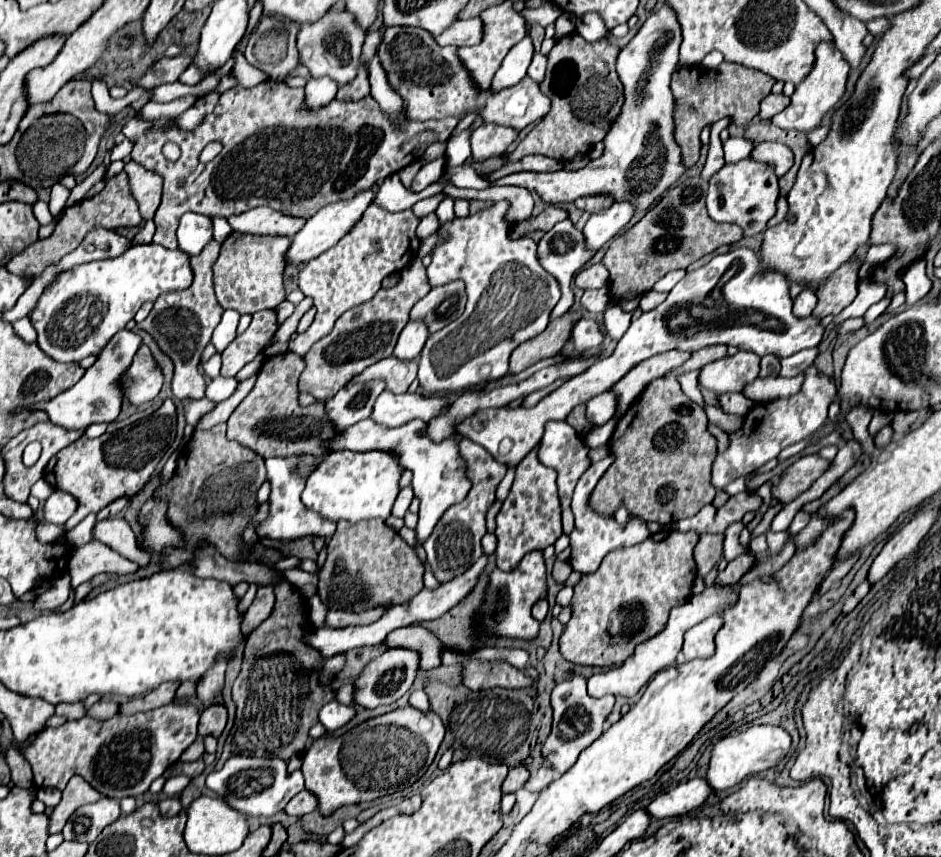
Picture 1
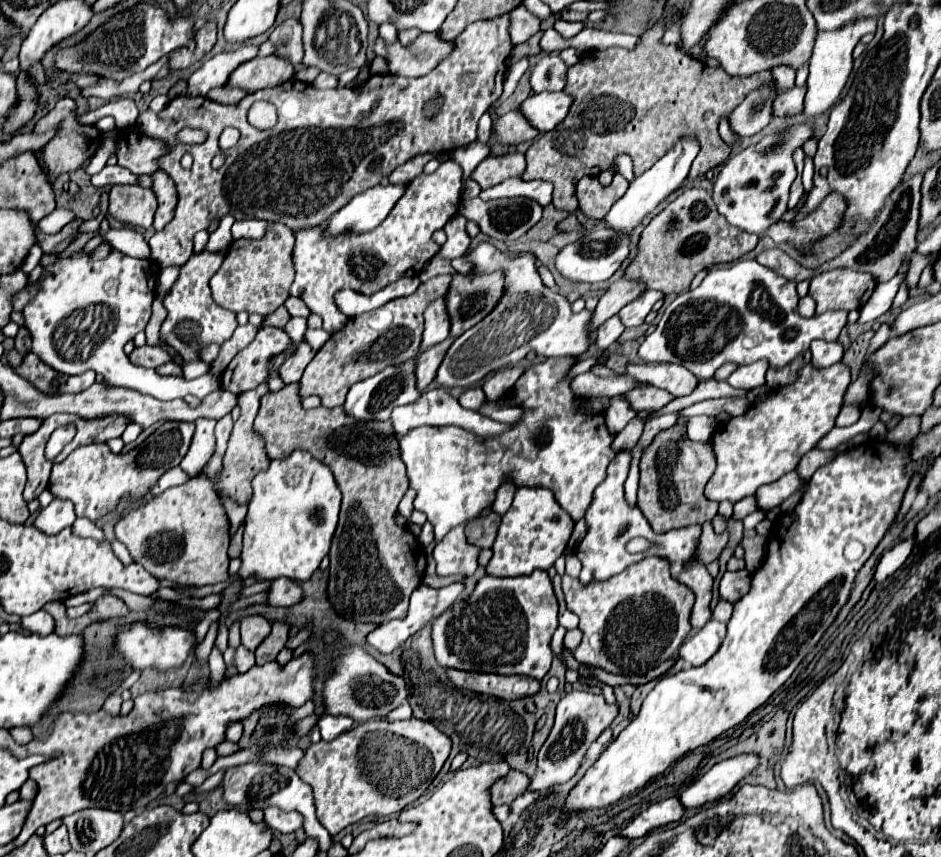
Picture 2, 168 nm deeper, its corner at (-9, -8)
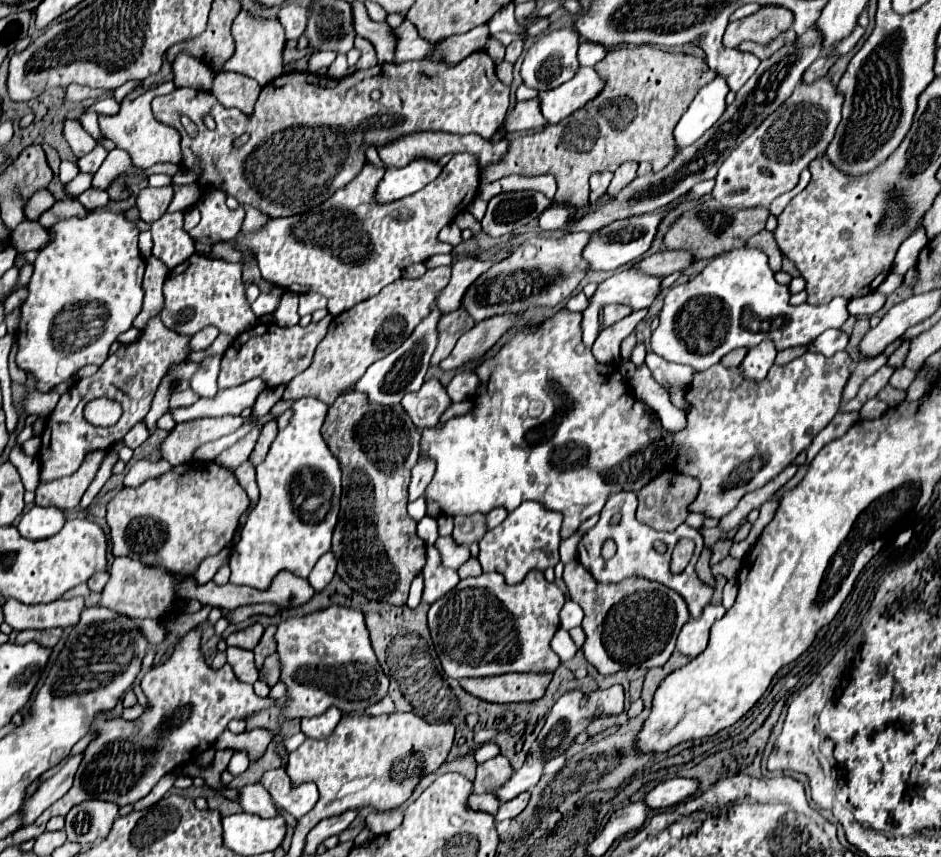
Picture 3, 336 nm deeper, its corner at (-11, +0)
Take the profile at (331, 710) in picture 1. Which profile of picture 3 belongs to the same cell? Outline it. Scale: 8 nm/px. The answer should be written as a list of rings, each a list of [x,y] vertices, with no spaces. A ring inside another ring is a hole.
[[[329,708],[325,714],[301,720],[301,732],[307,738],[325,738],[337,726],[339,718],[341,718],[341,710]]]

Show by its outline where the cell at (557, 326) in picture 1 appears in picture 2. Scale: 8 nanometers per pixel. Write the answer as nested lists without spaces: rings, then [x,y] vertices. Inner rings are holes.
[[[625,278],[611,284],[607,294],[599,300],[599,304],[593,312],[593,318],[589,322],[589,330],[597,330],[607,318],[615,316],[625,304],[635,300],[641,292],[643,292],[643,286],[639,282],[631,282],[631,280],[625,280]]]

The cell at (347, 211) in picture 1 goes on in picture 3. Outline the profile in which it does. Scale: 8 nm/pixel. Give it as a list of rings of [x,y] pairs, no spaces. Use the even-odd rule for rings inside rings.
[[[415,158],[403,168],[387,168],[385,178],[377,188],[377,202],[393,202],[415,194],[441,174],[443,166],[437,160]]]

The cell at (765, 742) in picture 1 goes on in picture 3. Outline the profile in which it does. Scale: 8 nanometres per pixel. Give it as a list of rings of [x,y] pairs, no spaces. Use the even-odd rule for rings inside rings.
[[[673,778],[673,780],[661,782],[651,792],[645,794],[643,804],[649,810],[669,808],[669,806],[675,806],[675,804],[683,802],[685,798],[689,798],[697,790],[697,786],[699,786],[697,780],[691,780],[691,778]]]

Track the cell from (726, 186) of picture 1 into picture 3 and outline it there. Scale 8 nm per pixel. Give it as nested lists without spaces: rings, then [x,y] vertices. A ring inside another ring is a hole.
[[[819,76],[811,84],[799,82],[793,94],[757,130],[743,140],[721,164],[715,176],[713,198],[727,208],[769,206],[777,196],[793,190],[811,160],[825,154],[841,122],[843,98],[831,78]]]

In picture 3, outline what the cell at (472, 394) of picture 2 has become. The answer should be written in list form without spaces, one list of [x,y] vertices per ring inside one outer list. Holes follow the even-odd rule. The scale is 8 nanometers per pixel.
[[[463,370],[463,372],[455,374],[451,384],[447,386],[447,394],[453,402],[469,400],[471,396],[475,396],[477,386],[479,386],[479,378],[471,370]]]

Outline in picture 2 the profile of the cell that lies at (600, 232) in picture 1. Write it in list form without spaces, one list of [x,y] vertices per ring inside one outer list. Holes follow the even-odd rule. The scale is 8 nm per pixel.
[[[695,138],[677,142],[645,174],[633,178],[629,190],[623,194],[623,198],[619,198],[619,202],[615,202],[615,206],[603,218],[605,220],[605,226],[611,228],[613,232],[619,232],[619,234],[629,234],[633,228],[637,228],[641,224],[641,220],[645,216],[649,216],[657,208],[657,204],[661,204],[667,196],[671,196],[685,182],[685,178],[689,174],[689,168],[691,168],[691,162],[695,160],[697,152],[699,152],[699,144],[695,142]]]

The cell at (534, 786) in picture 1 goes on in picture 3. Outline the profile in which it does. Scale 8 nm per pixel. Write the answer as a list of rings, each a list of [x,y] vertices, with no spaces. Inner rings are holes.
[[[523,792],[523,794],[519,794],[517,798],[501,804],[501,806],[499,806],[499,812],[497,812],[497,816],[495,816],[495,822],[501,822],[501,820],[507,820],[507,818],[519,816],[519,814],[525,810],[527,802],[529,802],[529,792]]]

